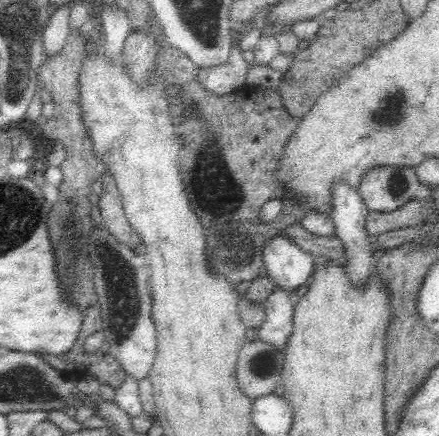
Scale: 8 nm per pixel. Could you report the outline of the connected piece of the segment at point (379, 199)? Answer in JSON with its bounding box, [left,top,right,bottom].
[357,164,422,212]

